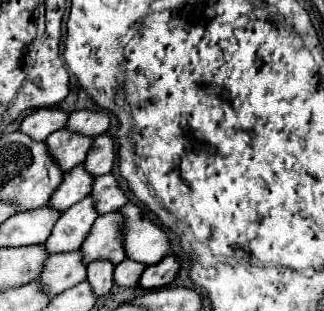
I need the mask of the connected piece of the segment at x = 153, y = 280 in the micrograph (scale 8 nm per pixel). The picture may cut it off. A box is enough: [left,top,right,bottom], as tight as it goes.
[140,255,180,289]

